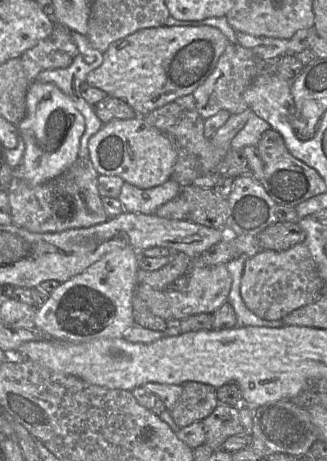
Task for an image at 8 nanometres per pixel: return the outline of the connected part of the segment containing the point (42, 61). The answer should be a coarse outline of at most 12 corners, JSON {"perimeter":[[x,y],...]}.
{"perimeter":[[72,31],[52,33],[25,51],[29,81],[49,69],[68,68],[78,54]]}

